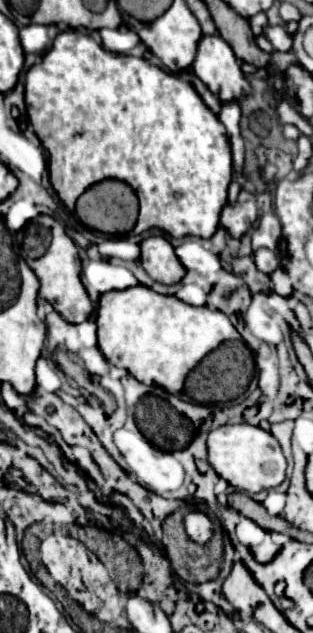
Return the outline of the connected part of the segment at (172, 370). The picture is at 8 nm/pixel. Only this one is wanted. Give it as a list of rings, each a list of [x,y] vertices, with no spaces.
[[[142,284],[124,292],[106,292],[98,304],[98,348],[106,360],[128,370],[148,386],[160,386],[178,398],[186,398],[184,380],[188,372],[226,340],[242,340],[228,316],[208,306],[190,306],[176,296],[158,294]]]

